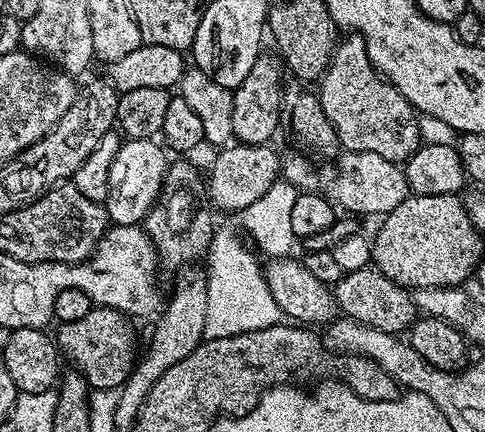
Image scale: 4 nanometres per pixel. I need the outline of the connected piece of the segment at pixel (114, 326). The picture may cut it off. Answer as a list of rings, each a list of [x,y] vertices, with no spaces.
[[[95,306],[85,316],[85,320],[76,322],[65,322],[58,327],[57,345],[61,351],[62,357],[71,362],[75,362],[74,369],[82,374],[92,391],[112,390],[118,391],[123,383],[127,381],[131,371],[135,369],[137,361],[137,350],[135,354],[135,330],[130,326],[128,315],[122,314],[119,310],[111,310],[108,306]]]

